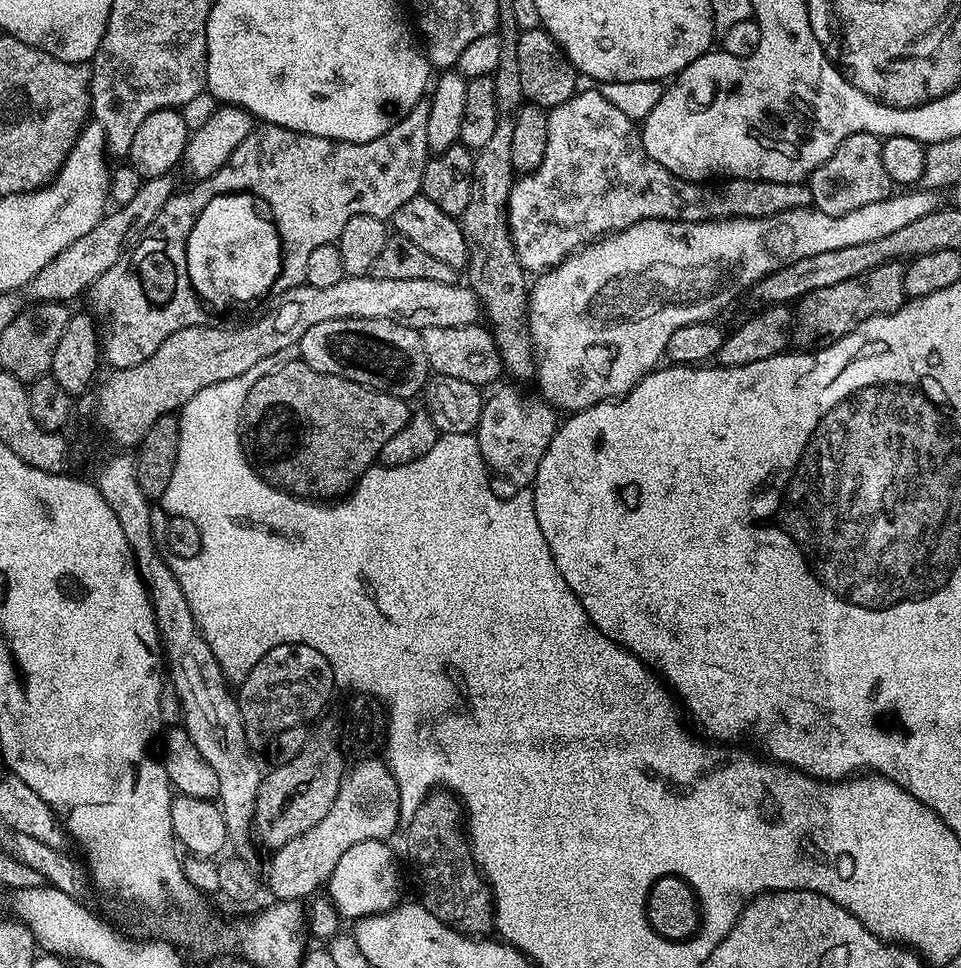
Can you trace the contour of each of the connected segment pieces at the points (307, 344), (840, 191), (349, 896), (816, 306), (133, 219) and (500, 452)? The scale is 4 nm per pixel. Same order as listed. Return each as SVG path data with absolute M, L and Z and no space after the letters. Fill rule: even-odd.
M346 318L318 322L302 334L299 342L300 359L314 370L345 376L368 388L378 388L395 396L412 398L430 379L426 350L422 350L420 332L398 322L378 318Z
M869 132L850 134L850 138L842 141L822 166L813 170L806 183L814 207L831 216L850 214L850 210L882 202L894 192L890 174L886 174L886 166L882 166L881 137Z
M368 839L354 843L342 854L326 883L327 897L341 919L357 920L387 912L399 901L400 884L394 854L387 841Z
M880 264L865 276L838 282L838 286L822 286L803 296L794 308L795 343L801 349L815 350L850 334L871 316L887 316L896 312L905 303L904 264Z
M171 175L147 177L130 202L113 207L92 230L62 250L58 258L54 258L32 281L24 285L23 295L28 295L27 299L32 302L72 302L79 292L80 295L87 293L94 281L114 266L114 262L129 251L130 245L143 236L162 206L177 191L178 186L172 179Z
M499 388L492 390L497 392L487 393L474 435L482 458L497 477L505 476L512 486L528 486L536 479L538 466L556 433L558 420L547 412L549 409L543 403L524 404L518 389Z

